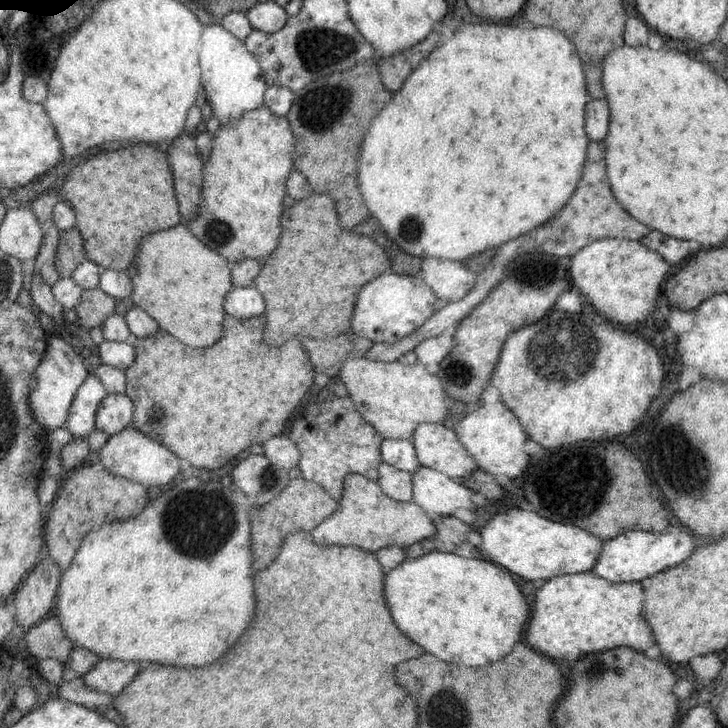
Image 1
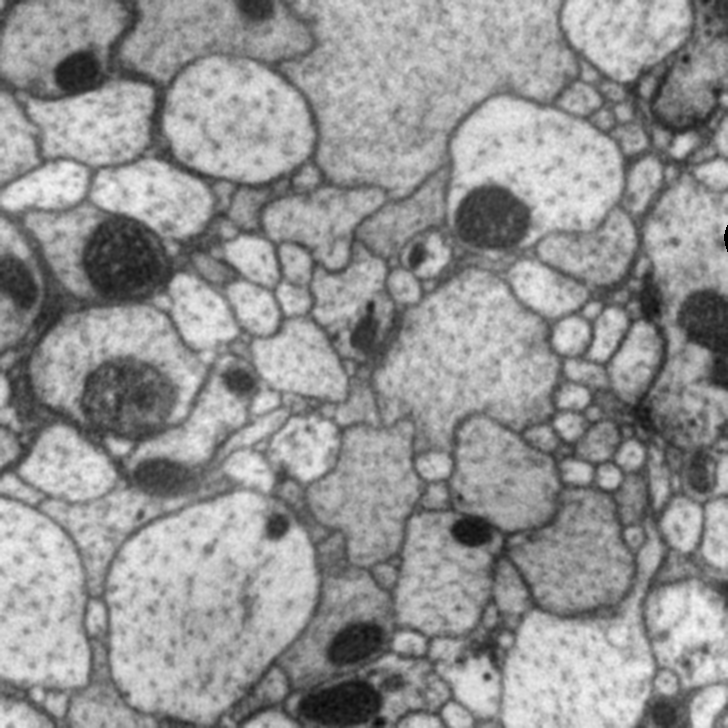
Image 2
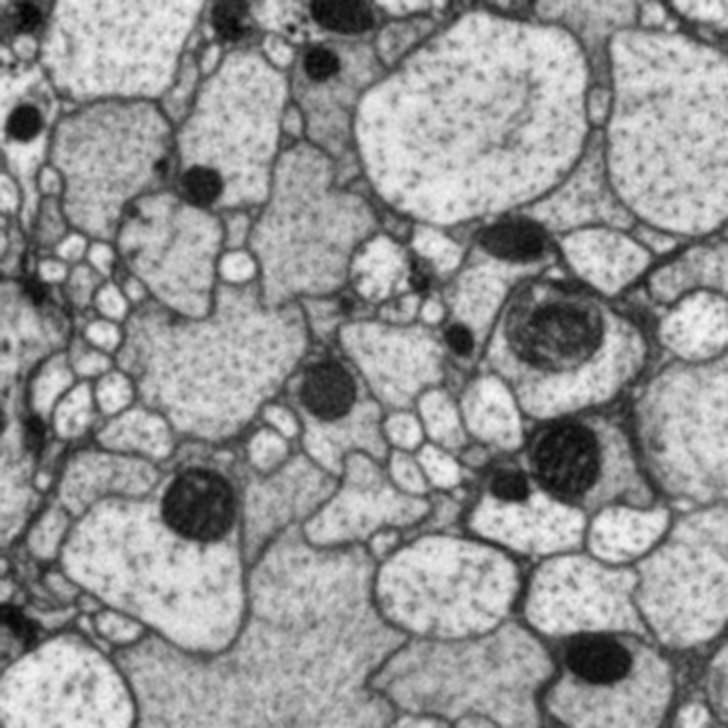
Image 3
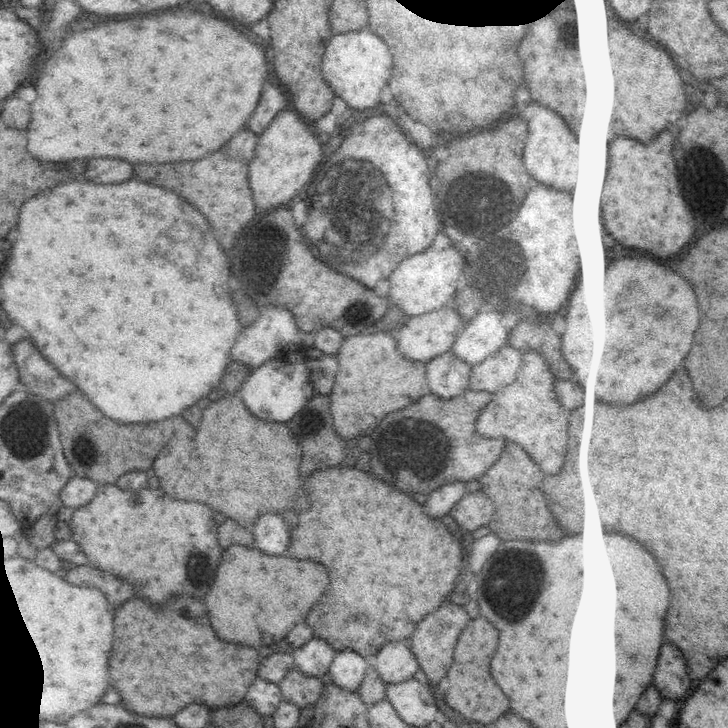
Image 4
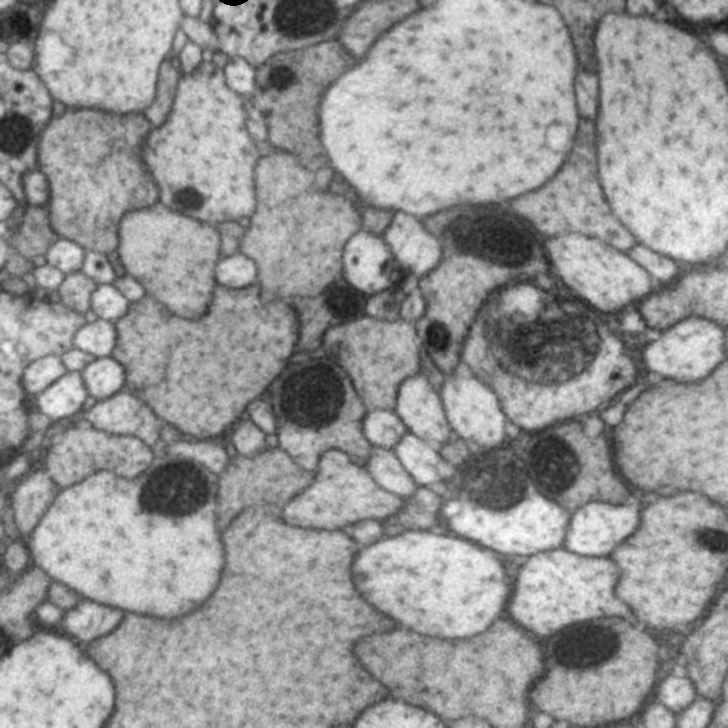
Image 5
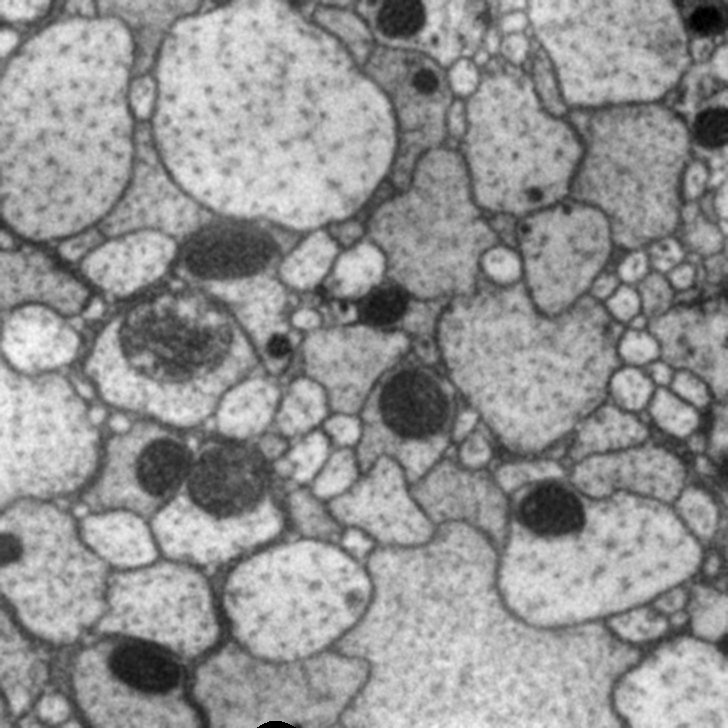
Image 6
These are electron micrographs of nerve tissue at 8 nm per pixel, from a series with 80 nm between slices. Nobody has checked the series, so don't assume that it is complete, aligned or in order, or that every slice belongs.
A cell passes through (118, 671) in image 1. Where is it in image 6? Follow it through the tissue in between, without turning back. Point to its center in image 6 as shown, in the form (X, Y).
(641, 626)

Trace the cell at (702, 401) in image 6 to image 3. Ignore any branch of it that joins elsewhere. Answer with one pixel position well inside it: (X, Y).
(56, 378)

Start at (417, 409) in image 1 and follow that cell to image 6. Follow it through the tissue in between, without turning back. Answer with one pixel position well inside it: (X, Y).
(346, 360)

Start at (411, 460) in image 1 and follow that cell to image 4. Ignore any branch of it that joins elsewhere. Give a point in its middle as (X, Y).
(449, 375)

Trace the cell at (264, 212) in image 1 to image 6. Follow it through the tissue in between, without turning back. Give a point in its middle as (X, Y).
(518, 158)

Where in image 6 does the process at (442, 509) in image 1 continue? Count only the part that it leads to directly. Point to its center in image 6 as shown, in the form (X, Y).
(310, 452)

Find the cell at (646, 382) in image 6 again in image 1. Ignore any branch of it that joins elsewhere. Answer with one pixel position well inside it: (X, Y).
(117, 412)

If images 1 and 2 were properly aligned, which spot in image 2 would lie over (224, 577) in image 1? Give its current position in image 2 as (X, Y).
(472, 165)

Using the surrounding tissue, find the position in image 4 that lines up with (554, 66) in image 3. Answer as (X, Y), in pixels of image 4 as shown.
(63, 212)

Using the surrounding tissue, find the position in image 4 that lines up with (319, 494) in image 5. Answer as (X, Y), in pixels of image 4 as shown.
(530, 443)

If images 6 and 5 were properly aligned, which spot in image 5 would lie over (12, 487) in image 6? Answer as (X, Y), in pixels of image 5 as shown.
(689, 480)

